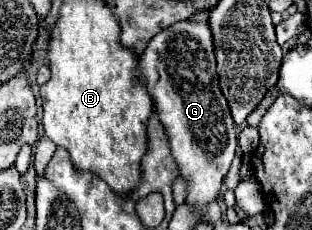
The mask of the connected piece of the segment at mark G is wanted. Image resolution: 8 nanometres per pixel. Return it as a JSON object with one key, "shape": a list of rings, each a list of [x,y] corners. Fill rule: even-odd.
{"shape":[[[209,20],[175,22],[159,32],[141,54],[139,74],[145,80],[159,120],[169,136],[171,154],[187,180],[187,202],[203,206],[217,198],[237,150],[235,124],[219,88],[217,60]]]}

